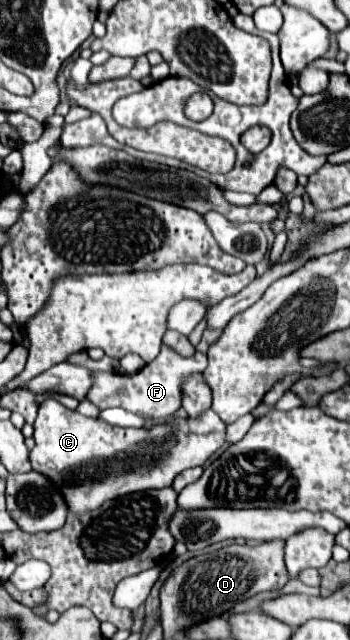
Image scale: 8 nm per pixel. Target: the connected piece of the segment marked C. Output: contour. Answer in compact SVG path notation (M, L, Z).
M46 398L34 422L36 446L30 450L30 462L32 470L44 474L58 488L70 514L86 514L108 500L170 486L182 470L202 466L212 452L226 444L224 430L226 424L212 410L198 418L172 418L150 428L116 428Z

